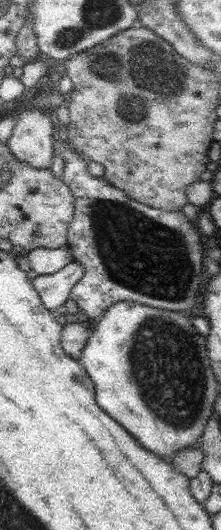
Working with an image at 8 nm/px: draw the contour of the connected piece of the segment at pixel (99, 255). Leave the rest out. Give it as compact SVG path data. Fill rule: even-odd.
M70 140L57 144L58 152L65 156L66 173L64 179L77 196L78 210L71 223L70 243L75 258L87 270L87 276L75 285L72 297L83 308L83 312L97 323L103 320L106 312L121 301L135 301L155 308L167 310L191 310L195 308L201 292L201 256L203 244L195 221L187 222L184 210L169 212L162 208L142 204L134 200L118 185L104 177L93 175L90 161Z

